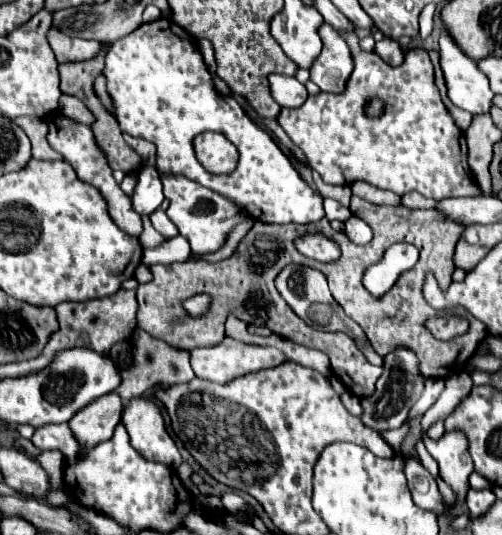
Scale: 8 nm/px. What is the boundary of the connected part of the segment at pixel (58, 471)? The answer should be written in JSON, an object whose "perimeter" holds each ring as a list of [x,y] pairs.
{"perimeter":[[[42,452],[38,454],[38,464],[42,466],[42,470],[48,474],[50,480],[50,490],[58,492],[62,490],[62,470],[64,470],[64,456],[60,452]]]}

